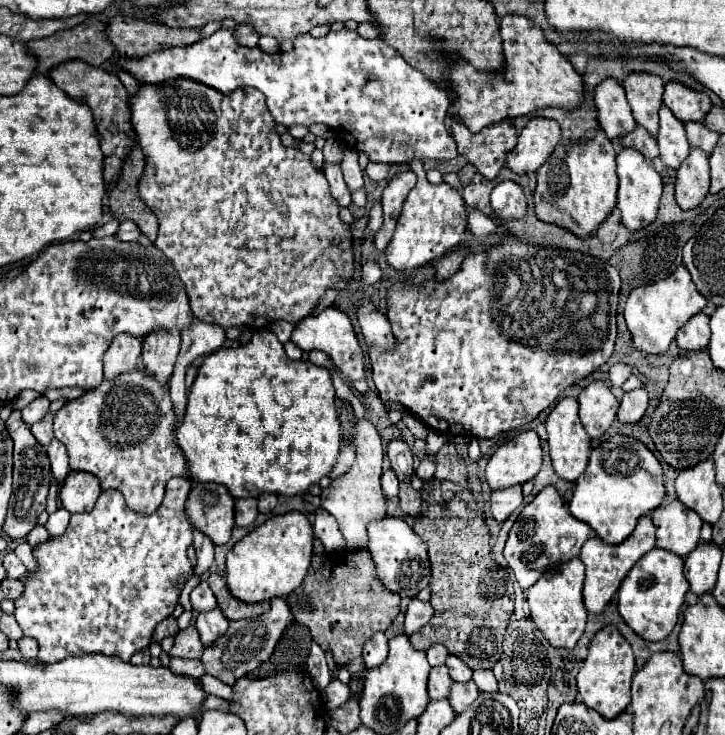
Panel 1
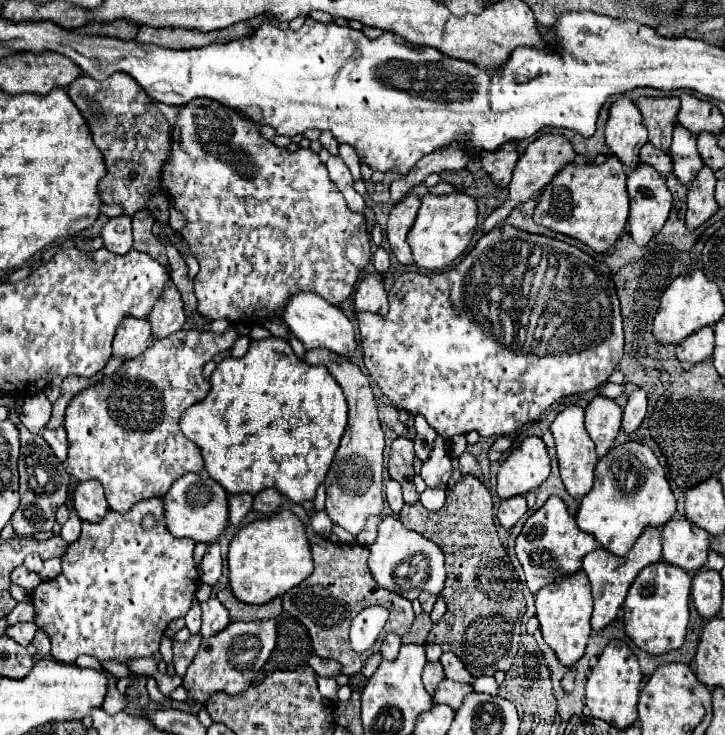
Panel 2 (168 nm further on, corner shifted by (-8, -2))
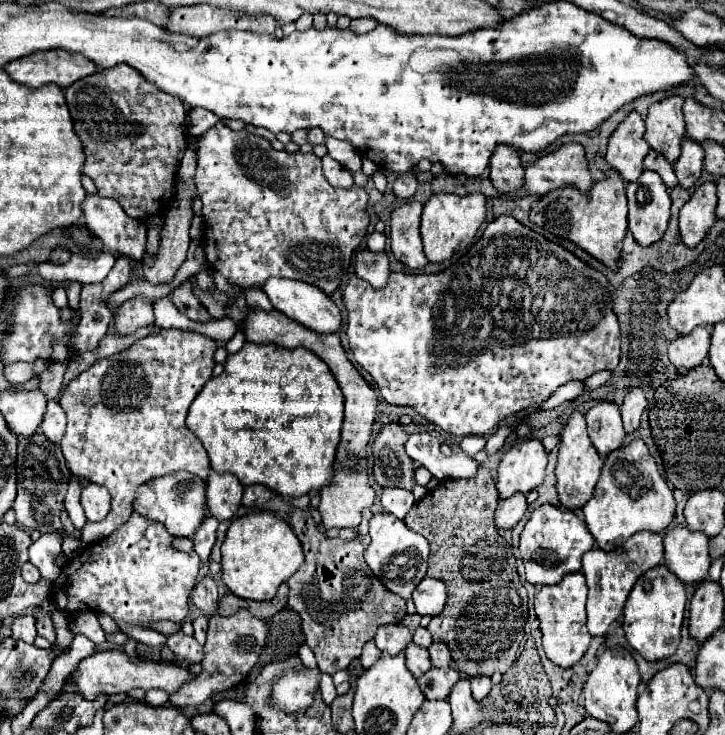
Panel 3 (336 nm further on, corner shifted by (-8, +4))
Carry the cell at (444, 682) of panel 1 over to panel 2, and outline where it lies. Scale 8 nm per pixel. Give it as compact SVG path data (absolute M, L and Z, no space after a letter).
M428 662L424 666L424 672L422 672L422 682L424 682L424 688L432 694L436 684L440 684L440 680L444 678L444 672L440 668L440 662Z

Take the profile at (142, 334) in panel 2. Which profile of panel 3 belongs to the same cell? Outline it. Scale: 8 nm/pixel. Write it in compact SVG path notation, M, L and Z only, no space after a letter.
M140 298L126 300L122 306L116 308L114 314L114 330L118 334L134 334L138 328L154 324L154 312L150 302L144 302Z

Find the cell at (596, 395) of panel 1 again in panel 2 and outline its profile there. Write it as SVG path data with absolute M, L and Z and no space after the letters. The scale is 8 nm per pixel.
M596 396L586 408L586 430L596 444L596 454L602 458L614 444L620 432L622 410L620 406L604 396Z

